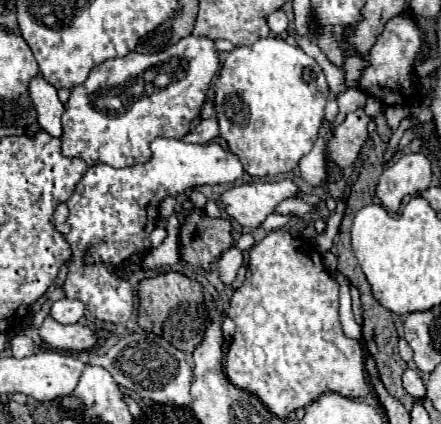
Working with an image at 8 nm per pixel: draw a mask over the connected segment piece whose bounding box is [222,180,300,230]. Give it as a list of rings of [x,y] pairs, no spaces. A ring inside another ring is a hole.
[[[292,180],[282,182],[252,182],[226,190],[222,194],[222,204],[228,216],[238,220],[244,228],[258,228],[276,206],[298,194],[298,186]]]

